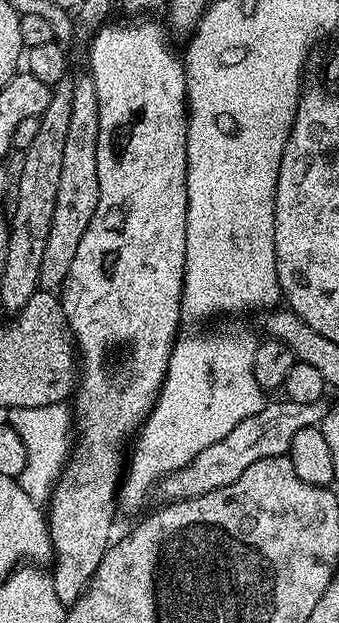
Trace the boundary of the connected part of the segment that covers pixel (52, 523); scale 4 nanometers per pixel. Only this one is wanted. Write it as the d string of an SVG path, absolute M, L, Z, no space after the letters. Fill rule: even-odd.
M136 18L133 24L114 24L107 22L96 31L90 41L92 49L88 52L87 71L94 82L94 90L98 90L98 206L94 210L94 218L90 218L90 226L86 226L86 234L82 234L82 242L78 242L78 251L74 253L74 263L70 265L70 274L62 285L62 303L64 316L68 320L68 327L72 333L78 353L78 383L74 393L74 447L69 455L64 472L52 488L52 498L46 505L46 519L48 533L52 539L54 563L50 568L50 575L54 582L54 591L58 594L58 602L71 606L84 595L89 582L98 570L98 562L108 552L114 543L112 523L118 513L118 493L122 483L122 473L126 468L126 444L124 439L135 437L144 419L152 413L152 407L164 385L168 373L168 363L172 347L176 345L182 321L182 305L180 295L184 293L184 263L186 262L186 210L188 209L188 187L186 174L186 134L188 133L188 83L184 77L184 61L181 53L176 53L168 45L169 33L163 23L155 24L152 18Z

